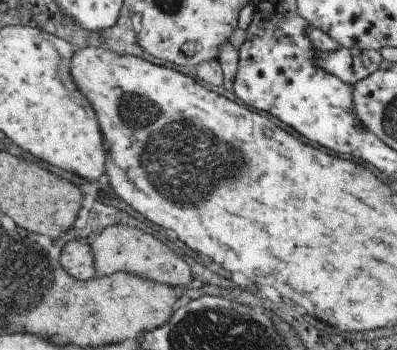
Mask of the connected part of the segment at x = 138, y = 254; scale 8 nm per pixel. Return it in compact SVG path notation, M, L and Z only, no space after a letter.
M113 223L106 226L99 236L90 239L89 242L98 275L109 276L116 272L128 272L145 280L172 285L172 287L190 283L188 263L182 257L178 257L166 243L134 226Z

